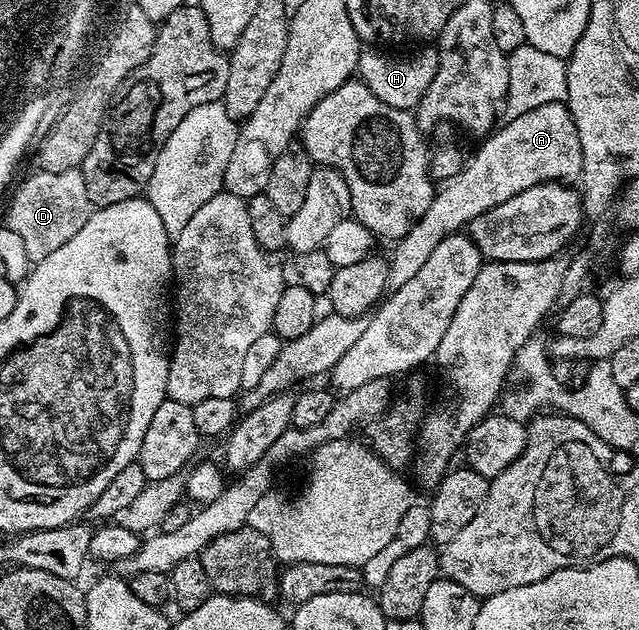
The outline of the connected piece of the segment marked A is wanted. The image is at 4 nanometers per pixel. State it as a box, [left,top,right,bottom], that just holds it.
[387,101,583,289]

